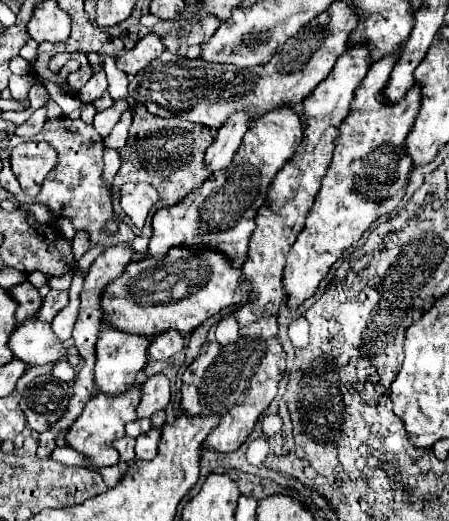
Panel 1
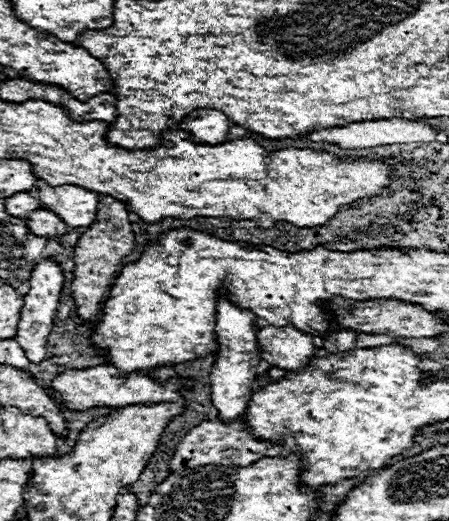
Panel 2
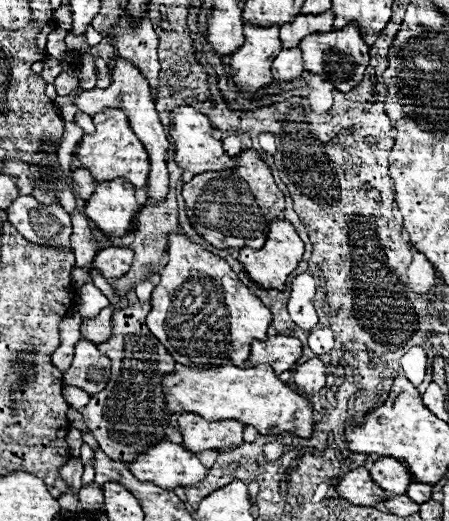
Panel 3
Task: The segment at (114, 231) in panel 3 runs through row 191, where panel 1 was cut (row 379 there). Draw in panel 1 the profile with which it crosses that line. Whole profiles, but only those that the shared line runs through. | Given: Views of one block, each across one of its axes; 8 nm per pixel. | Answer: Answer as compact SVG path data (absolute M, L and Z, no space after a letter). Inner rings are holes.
M104 326L96 342L96 368L94 368L96 388L106 394L122 394L128 388L132 388L136 374L148 362L148 352L146 352L148 346L150 346L150 340L144 336L136 336L136 334L116 330L112 326Z

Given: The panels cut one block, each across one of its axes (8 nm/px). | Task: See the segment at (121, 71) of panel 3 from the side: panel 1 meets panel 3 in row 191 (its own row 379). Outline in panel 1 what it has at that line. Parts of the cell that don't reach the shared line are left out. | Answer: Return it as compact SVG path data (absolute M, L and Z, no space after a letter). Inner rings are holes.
M154 374L142 384L142 400L138 404L138 418L152 416L158 410L164 410L170 402L170 382L164 374Z

